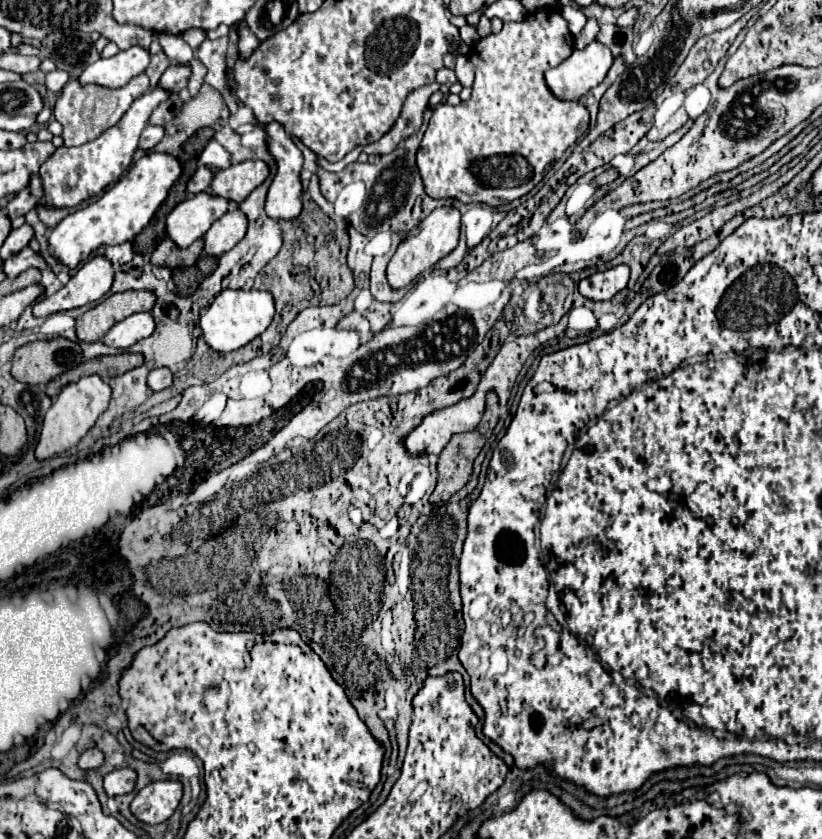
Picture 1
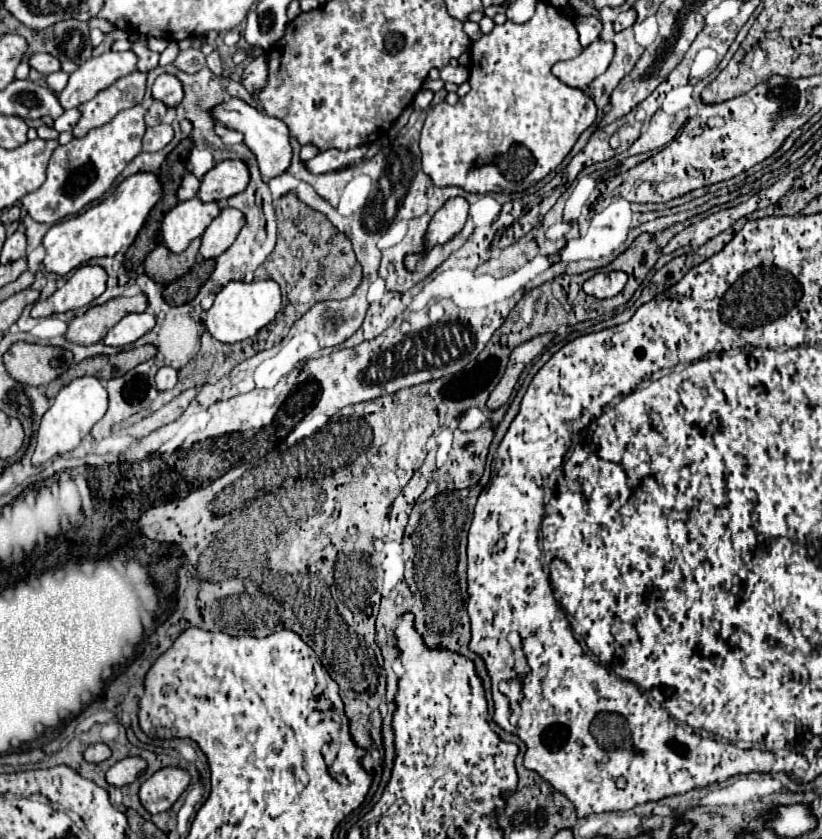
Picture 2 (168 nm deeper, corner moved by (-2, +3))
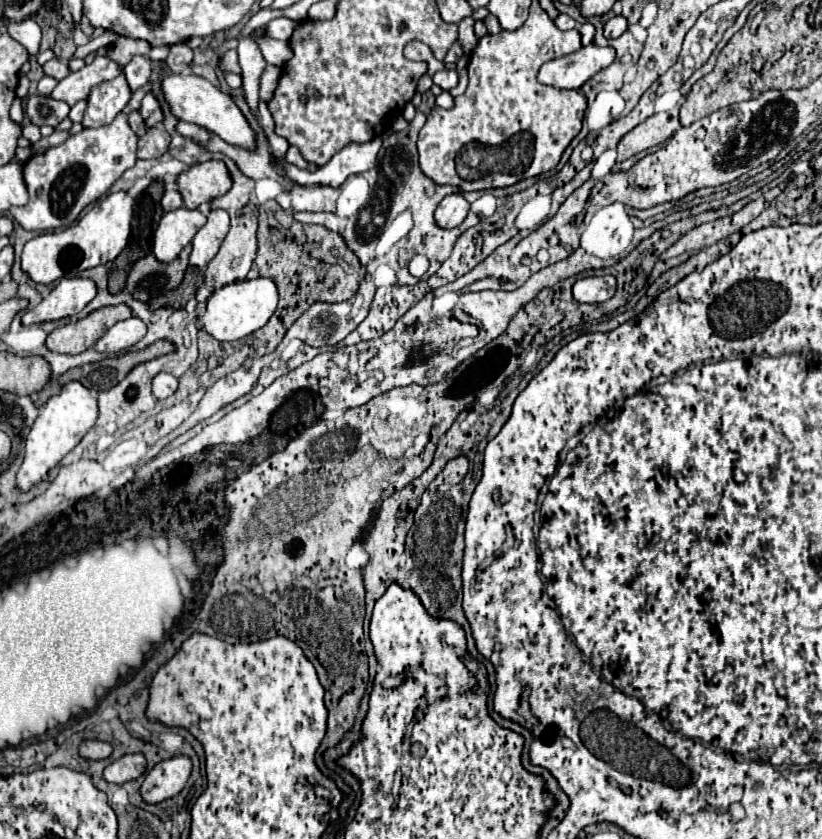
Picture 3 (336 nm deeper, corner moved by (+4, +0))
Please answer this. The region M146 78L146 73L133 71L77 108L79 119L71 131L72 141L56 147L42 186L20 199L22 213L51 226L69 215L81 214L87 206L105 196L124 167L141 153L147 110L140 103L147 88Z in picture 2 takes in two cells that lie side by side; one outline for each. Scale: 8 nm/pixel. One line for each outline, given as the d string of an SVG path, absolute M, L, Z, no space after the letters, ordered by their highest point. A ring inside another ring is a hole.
M133 71L82 103L77 108L78 122L71 131L73 138L85 137L92 129L106 125L119 111L140 104L147 88L146 78L146 73Z
M141 104L123 109L106 125L92 129L85 137L73 138L67 145L56 147L50 156L42 186L20 199L22 213L51 226L69 215L81 214L87 206L101 200L124 167L141 153L142 137L147 128L146 113Z

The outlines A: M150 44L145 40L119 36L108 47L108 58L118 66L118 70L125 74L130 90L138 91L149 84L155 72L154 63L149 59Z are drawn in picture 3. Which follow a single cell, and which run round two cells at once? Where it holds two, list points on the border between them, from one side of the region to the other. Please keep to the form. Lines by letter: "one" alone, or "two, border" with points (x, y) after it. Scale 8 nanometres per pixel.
A: two, border (147, 57), (141, 54), (134, 55), (122, 71)

